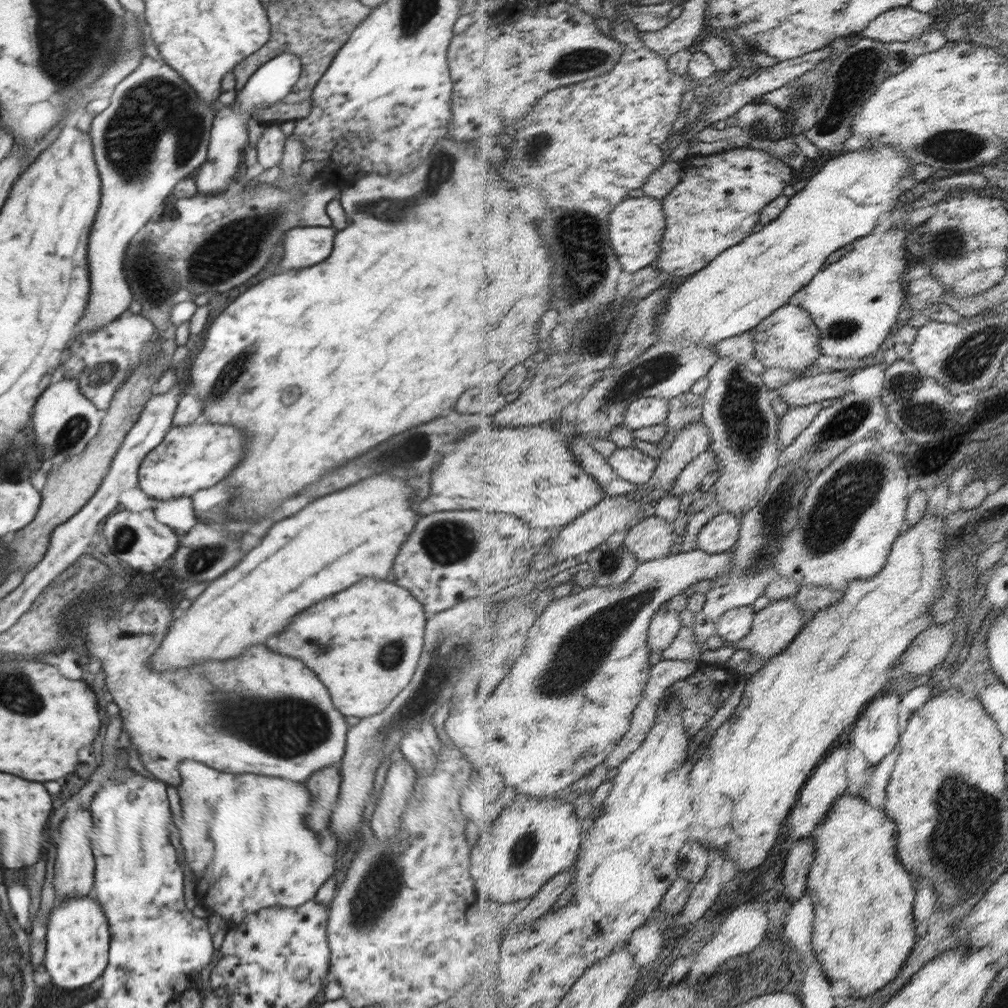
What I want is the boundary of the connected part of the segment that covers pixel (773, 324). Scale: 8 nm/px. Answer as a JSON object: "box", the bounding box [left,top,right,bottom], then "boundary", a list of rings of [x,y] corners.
{"box":[757,304,824,373],"boundary":[[[787,304],[774,312],[772,316],[761,323],[757,328],[757,354],[763,361],[766,369],[786,368],[793,372],[805,373],[806,368],[811,368],[824,356],[821,348],[821,329],[814,321],[813,314],[801,304]]]}

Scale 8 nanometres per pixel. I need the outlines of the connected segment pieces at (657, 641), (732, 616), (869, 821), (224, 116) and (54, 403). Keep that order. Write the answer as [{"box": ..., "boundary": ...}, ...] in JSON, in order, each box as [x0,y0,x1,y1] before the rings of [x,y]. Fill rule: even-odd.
[{"box":[650,606,682,654],"boundary":[[[667,606],[660,608],[650,630],[650,646],[654,651],[664,654],[674,644],[682,631],[682,616],[678,610]]]},{"box":[718,605,757,642],"boundary":[[[754,605],[732,608],[730,613],[727,613],[718,624],[718,634],[733,642],[744,640],[746,636],[751,635],[756,619],[757,613]]]},{"box":[808,794,918,997],"boundary":[[[844,794],[831,807],[828,815],[825,817],[825,824],[817,831],[814,837],[818,842],[818,854],[816,861],[811,867],[810,884],[808,893],[812,897],[815,906],[815,914],[818,912],[818,918],[815,917],[813,925],[813,940],[814,951],[818,952],[818,961],[824,967],[824,973],[830,977],[830,980],[845,980],[850,982],[850,990],[852,997],[868,997],[874,993],[886,988],[892,980],[896,979],[902,967],[906,965],[906,961],[910,959],[915,947],[917,946],[918,928],[917,916],[915,914],[915,907],[917,906],[918,888],[914,882],[913,874],[908,871],[904,865],[901,856],[898,854],[898,844],[900,841],[898,822],[890,816],[886,809],[878,808],[874,804],[870,804],[866,796],[854,794]]]},{"box":[196,53,302,195],"boundary":[[[280,53],[272,60],[259,65],[242,90],[237,92],[232,106],[224,106],[215,112],[207,146],[207,157],[200,165],[198,174],[196,173],[198,193],[205,195],[226,191],[230,183],[236,180],[235,174],[239,170],[244,148],[248,144],[247,121],[254,117],[254,109],[259,110],[260,105],[270,105],[284,99],[298,82],[301,72],[302,62],[299,56],[294,56],[294,53]]]},{"box":[32,379,104,458],"boundary":[[[62,379],[48,386],[36,399],[32,414],[33,431],[36,436],[34,445],[42,444],[44,449],[50,444],[52,452],[62,458],[77,456],[85,449],[88,441],[96,435],[104,413],[94,403],[80,393],[78,379]]]}]

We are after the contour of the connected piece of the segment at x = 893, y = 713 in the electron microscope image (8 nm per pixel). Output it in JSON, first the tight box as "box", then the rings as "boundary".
{"box":[850,692,902,766],"boundary":[[[894,692],[873,699],[850,736],[851,744],[864,752],[872,766],[880,764],[901,743],[900,702],[902,698]]]}

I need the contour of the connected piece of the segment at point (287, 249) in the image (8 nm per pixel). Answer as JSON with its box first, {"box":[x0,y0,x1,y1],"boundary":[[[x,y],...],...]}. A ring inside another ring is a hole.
{"box":[281,227,337,269],"boundary":[[[298,227],[286,232],[281,265],[290,269],[309,267],[326,260],[333,249],[337,230],[332,227]]]}

